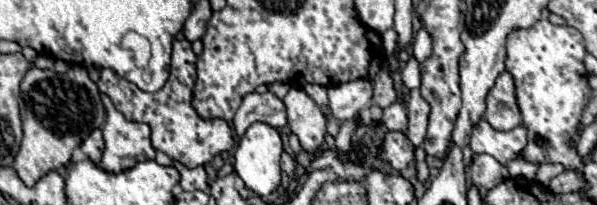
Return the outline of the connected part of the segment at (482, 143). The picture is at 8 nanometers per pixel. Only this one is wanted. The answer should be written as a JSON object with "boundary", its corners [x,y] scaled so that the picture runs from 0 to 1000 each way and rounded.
{"boundary":[[[809,576],[792,615],[786,673],[786,722],[796,751],[809,741],[822,751],[839,800],[849,800],[853,780],[866,771],[879,722],[879,702],[883,702],[883,634],[876,615],[866,615],[853,644],[832,644]]]}

